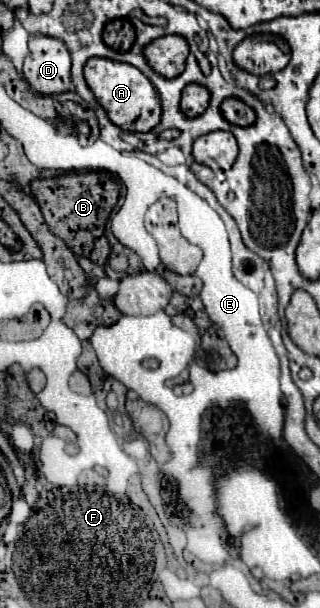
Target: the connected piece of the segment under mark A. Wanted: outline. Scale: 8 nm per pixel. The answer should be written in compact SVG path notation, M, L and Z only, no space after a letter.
M89 58L85 64L85 80L97 102L105 108L109 120L127 132L149 132L161 120L161 98L151 80L135 66L109 58Z

